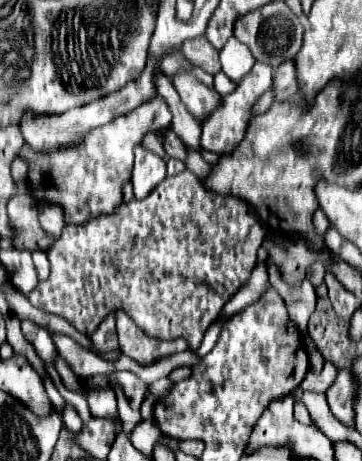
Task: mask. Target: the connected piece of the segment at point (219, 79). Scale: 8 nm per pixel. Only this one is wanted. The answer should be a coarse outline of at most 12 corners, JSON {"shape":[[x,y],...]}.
{"shape":[[254,64],[238,86],[224,74],[224,104],[202,124],[202,148],[230,154],[246,134],[272,70]]}

